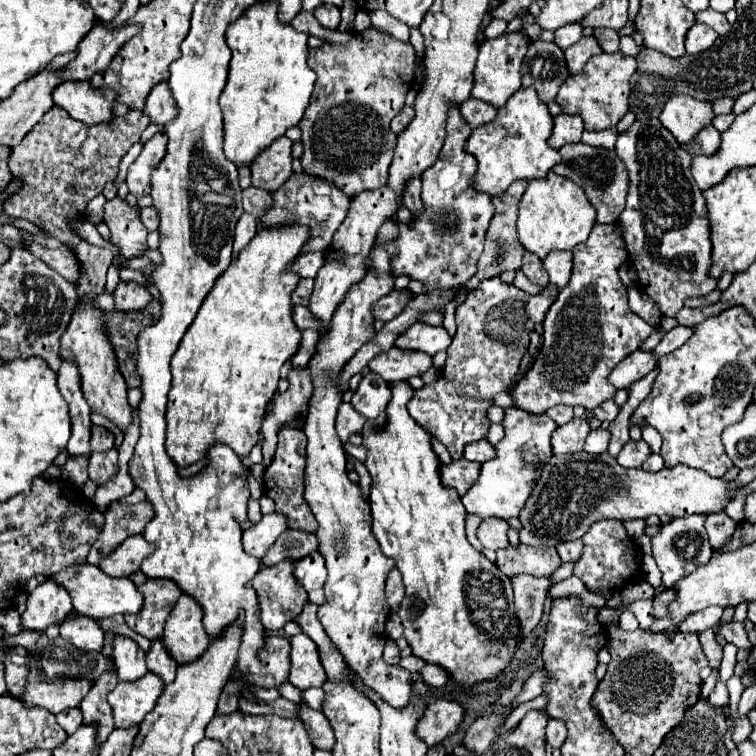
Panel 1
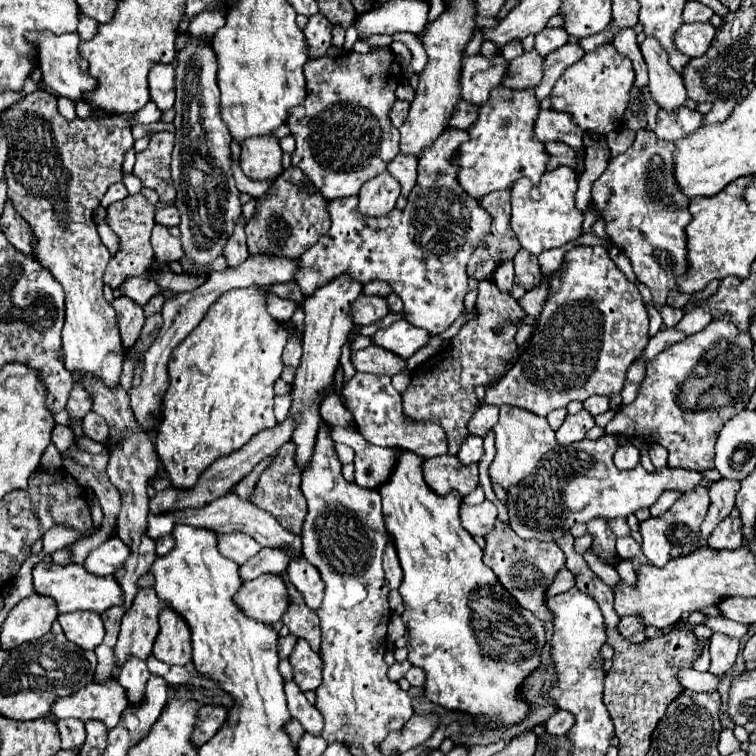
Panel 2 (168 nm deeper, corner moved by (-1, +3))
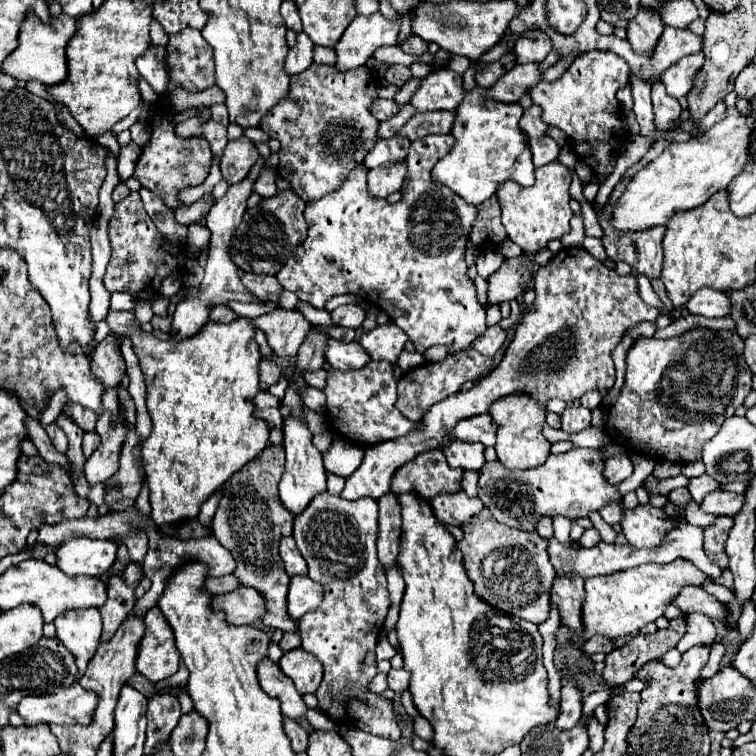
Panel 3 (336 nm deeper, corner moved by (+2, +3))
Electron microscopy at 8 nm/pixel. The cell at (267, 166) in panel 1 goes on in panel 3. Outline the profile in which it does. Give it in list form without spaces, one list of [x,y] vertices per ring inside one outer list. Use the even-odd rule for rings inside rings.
[[[241,136],[233,142],[229,142],[225,148],[225,154],[221,158],[223,180],[227,180],[229,184],[241,182],[241,178],[245,178],[245,174],[249,174],[253,162],[257,162],[257,158],[259,158],[259,150],[249,138]]]

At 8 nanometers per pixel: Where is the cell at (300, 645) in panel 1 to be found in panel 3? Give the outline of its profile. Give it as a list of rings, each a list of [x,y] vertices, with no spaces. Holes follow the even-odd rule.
[[[295,648],[291,652],[285,652],[279,660],[279,668],[295,682],[299,694],[315,692],[323,678],[323,666],[317,662],[317,658],[303,648]]]

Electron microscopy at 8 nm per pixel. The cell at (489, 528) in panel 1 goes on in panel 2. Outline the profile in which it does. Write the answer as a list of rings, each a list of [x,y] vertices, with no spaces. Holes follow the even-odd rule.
[[[488,500],[476,506],[462,502],[460,520],[464,530],[468,530],[472,536],[484,536],[488,534],[488,530],[492,530],[492,524],[496,522],[496,506]]]

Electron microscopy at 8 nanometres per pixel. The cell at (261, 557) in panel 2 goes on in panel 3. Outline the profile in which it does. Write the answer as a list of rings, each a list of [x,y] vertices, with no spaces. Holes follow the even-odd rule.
[[[229,574],[229,576],[221,576],[221,578],[209,578],[209,588],[213,594],[223,594],[223,592],[229,592],[229,590],[235,590],[239,588],[239,580],[235,574]]]

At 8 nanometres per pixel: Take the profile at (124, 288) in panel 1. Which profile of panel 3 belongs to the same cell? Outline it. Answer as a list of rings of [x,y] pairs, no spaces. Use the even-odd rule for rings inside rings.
[[[109,332],[105,340],[101,340],[95,348],[93,360],[91,360],[91,370],[101,382],[109,386],[121,384],[125,376],[125,360],[121,354],[121,336]]]

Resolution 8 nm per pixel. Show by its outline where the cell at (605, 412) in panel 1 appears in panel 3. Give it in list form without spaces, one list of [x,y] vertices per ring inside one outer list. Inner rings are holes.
[[[593,390],[593,392],[587,392],[581,396],[581,406],[585,406],[587,410],[595,410],[601,404],[601,400],[603,400],[603,396],[597,390]]]

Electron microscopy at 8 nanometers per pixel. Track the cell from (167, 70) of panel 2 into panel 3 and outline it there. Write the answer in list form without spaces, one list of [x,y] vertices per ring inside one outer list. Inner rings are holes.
[[[151,46],[147,54],[137,58],[139,74],[151,84],[151,88],[163,96],[169,88],[169,66],[167,66],[167,50],[163,46]]]

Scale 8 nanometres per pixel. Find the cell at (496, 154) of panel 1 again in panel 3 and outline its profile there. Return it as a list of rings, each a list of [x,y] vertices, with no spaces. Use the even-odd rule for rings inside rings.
[[[475,86],[473,90],[469,90],[469,94],[465,94],[461,106],[457,108],[457,120],[453,124],[451,134],[455,136],[455,144],[449,150],[447,156],[443,156],[435,168],[433,168],[433,180],[439,180],[441,184],[449,186],[455,194],[459,194],[465,202],[479,206],[481,202],[485,202],[487,198],[491,198],[497,192],[497,186],[501,182],[507,180],[515,180],[521,186],[533,186],[535,182],[535,168],[533,168],[533,156],[529,154],[529,144],[527,144],[527,136],[521,132],[519,128],[519,120],[521,114],[525,112],[521,108],[521,104],[505,104],[505,102],[497,102],[485,96],[485,88]]]

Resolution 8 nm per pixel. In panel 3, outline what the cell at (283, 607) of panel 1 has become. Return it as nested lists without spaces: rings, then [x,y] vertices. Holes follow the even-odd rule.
[[[239,586],[233,592],[215,596],[213,608],[223,610],[229,624],[253,624],[265,614],[265,598],[261,598],[261,592],[251,586]]]

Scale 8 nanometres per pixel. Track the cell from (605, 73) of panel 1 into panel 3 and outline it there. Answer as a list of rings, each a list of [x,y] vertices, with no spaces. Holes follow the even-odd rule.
[[[591,50],[581,54],[569,70],[555,82],[539,82],[529,96],[537,106],[543,108],[543,120],[549,126],[561,128],[573,142],[577,156],[591,166],[593,174],[601,180],[613,172],[609,166],[611,154],[621,146],[621,106],[617,100],[617,90],[629,84],[629,64],[603,50]]]

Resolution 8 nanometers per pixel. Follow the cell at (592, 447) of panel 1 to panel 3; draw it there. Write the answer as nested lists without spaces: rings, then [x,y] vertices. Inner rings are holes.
[[[689,330],[685,336],[671,340],[639,338],[627,354],[625,388],[619,400],[609,408],[605,430],[609,438],[625,450],[641,452],[655,460],[669,460],[677,464],[701,460],[703,444],[717,434],[725,418],[733,416],[743,406],[751,392],[751,372],[743,360],[745,340],[733,330]]]

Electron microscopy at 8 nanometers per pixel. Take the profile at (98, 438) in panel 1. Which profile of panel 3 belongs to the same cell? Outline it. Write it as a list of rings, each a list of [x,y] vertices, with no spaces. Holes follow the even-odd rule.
[[[65,402],[63,412],[73,418],[79,428],[83,428],[85,432],[95,432],[95,422],[97,422],[97,414],[93,414],[93,410],[85,410],[83,406],[77,406],[75,402]]]

